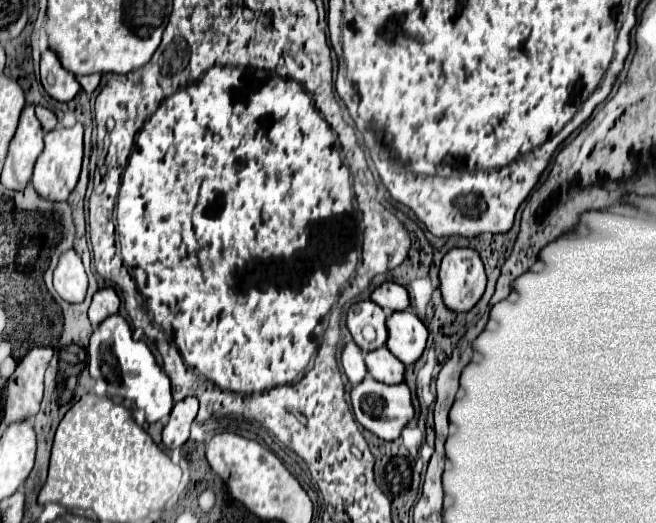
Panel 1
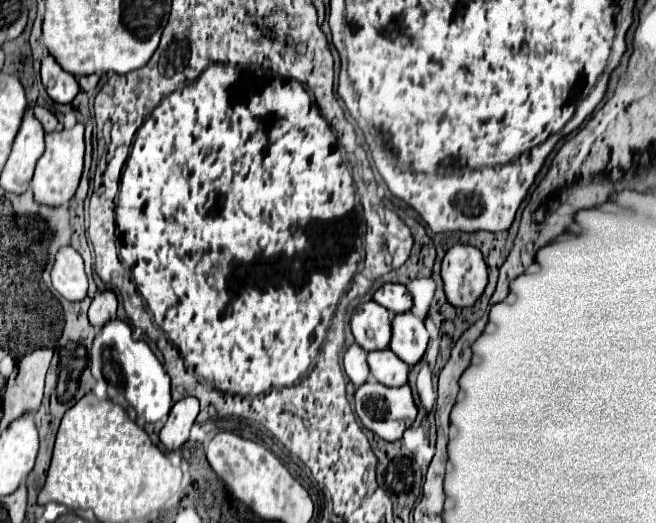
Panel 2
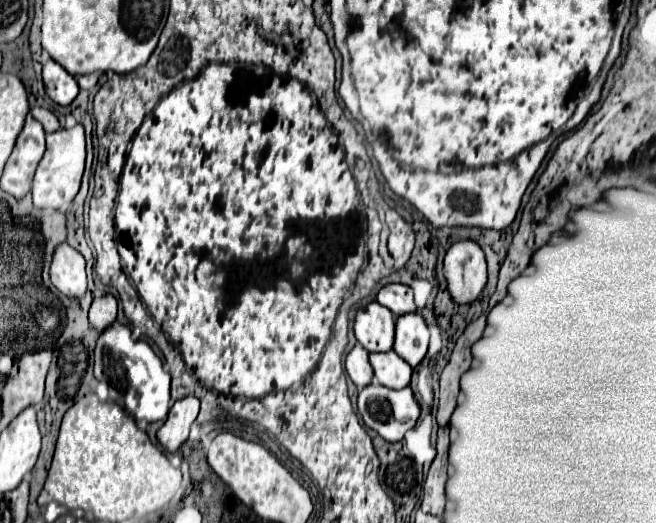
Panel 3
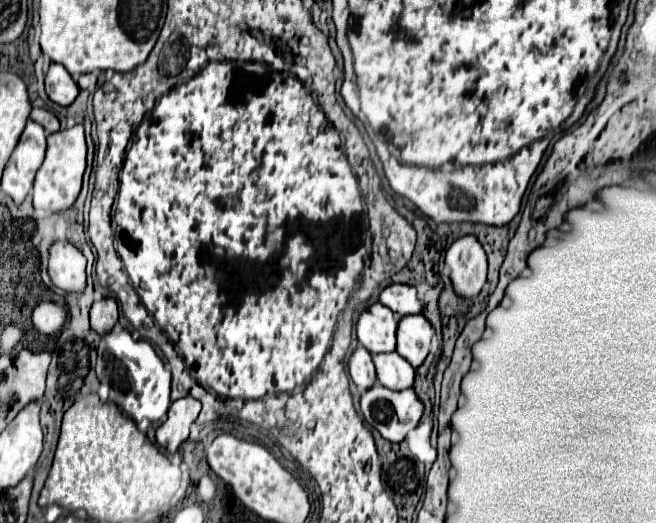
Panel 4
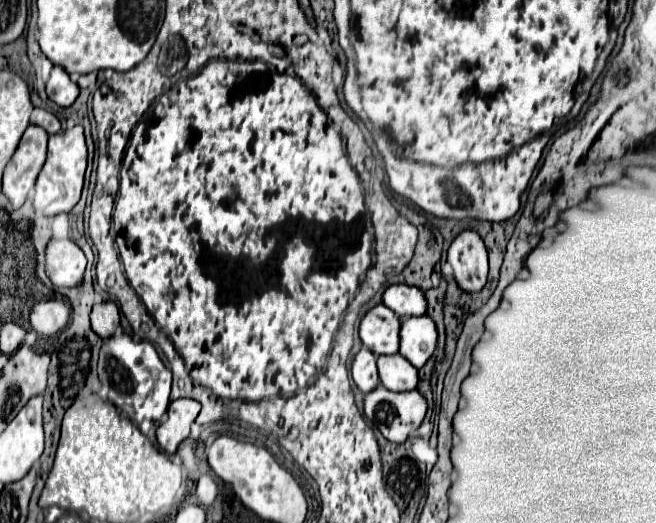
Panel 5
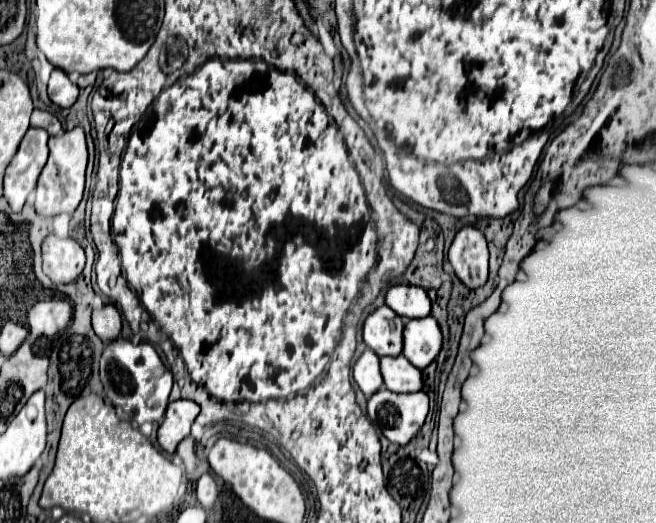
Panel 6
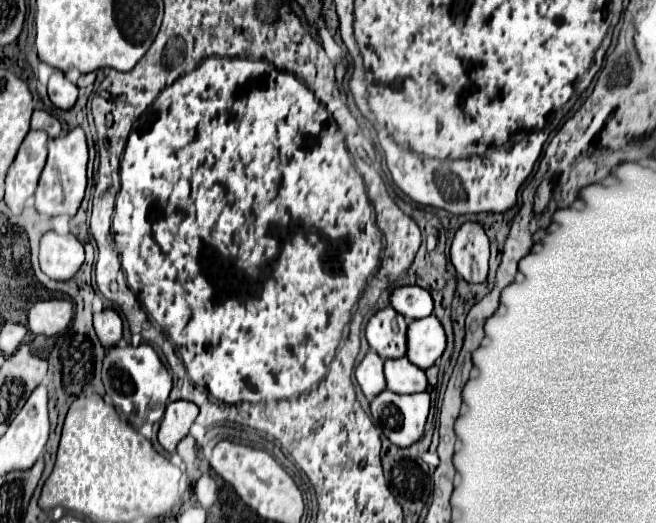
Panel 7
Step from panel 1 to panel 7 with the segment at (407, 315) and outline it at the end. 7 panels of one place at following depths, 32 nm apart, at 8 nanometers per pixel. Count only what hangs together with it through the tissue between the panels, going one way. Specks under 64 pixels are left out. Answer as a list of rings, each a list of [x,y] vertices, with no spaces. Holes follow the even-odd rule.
[[[436,316],[412,320],[408,324],[408,348],[406,348],[406,358],[426,370],[430,368],[444,352],[446,348],[446,336],[444,328],[438,322]]]

